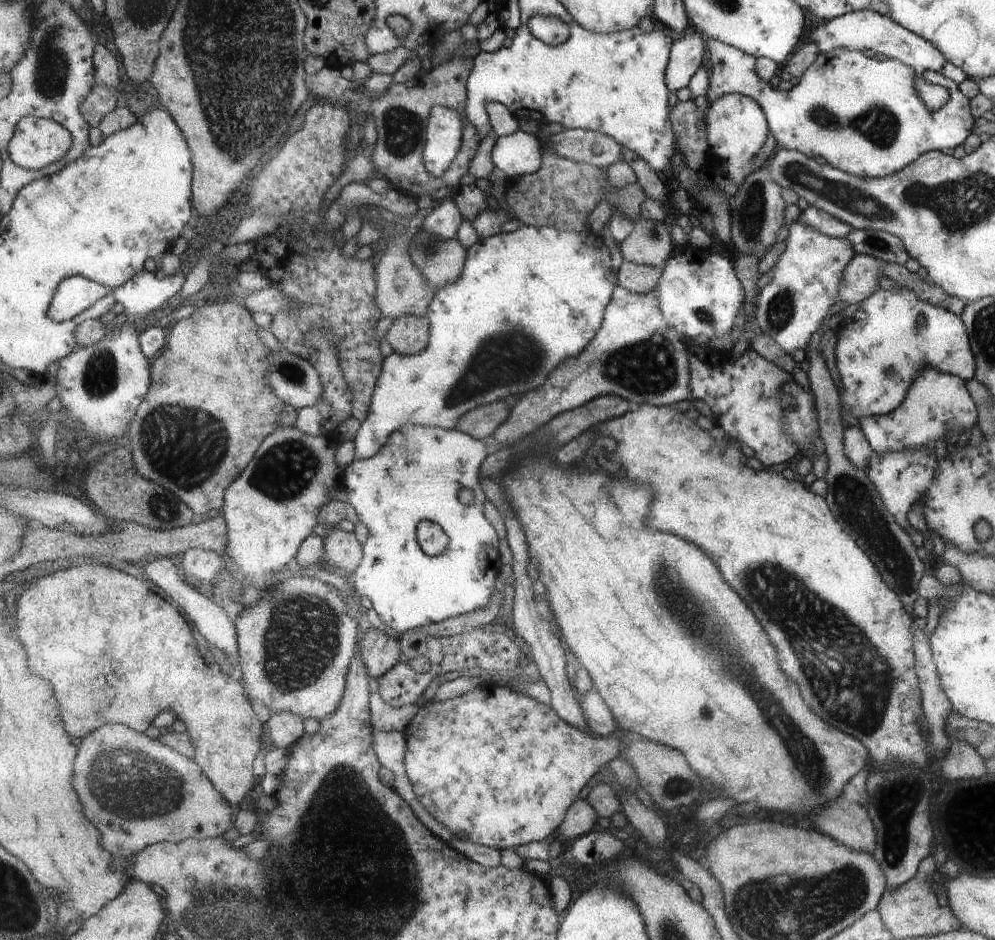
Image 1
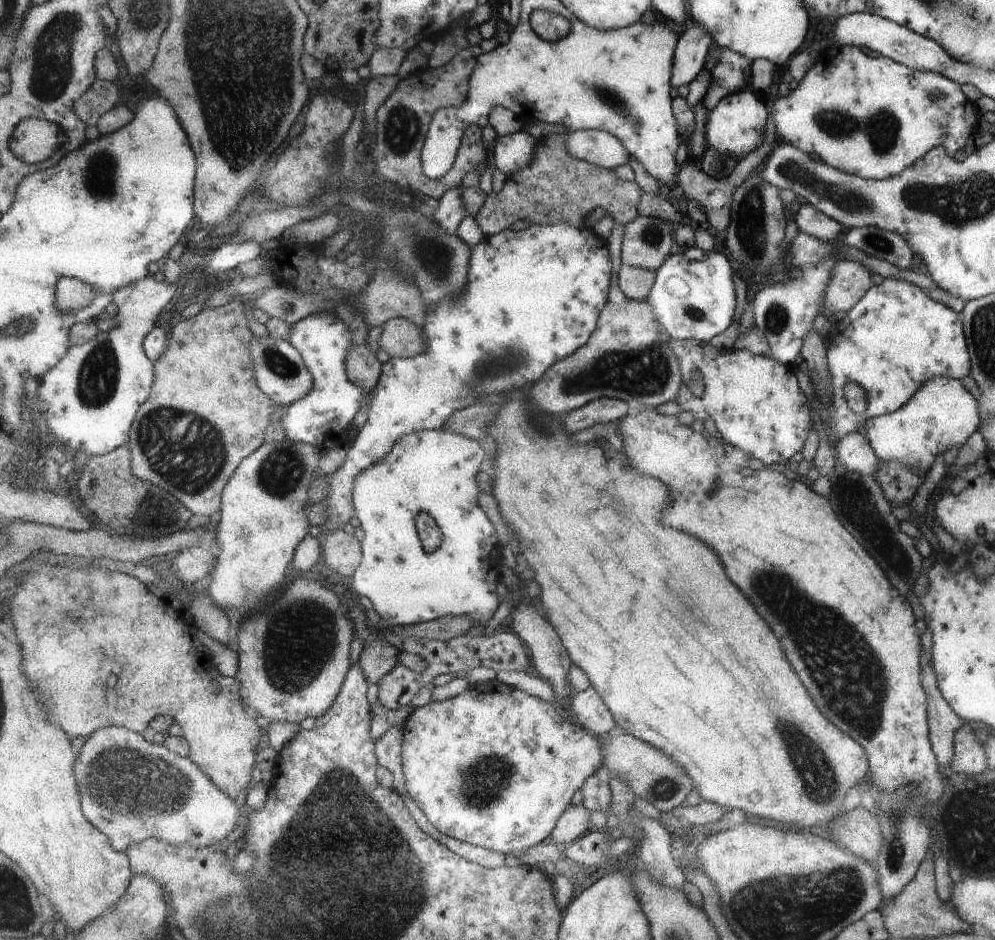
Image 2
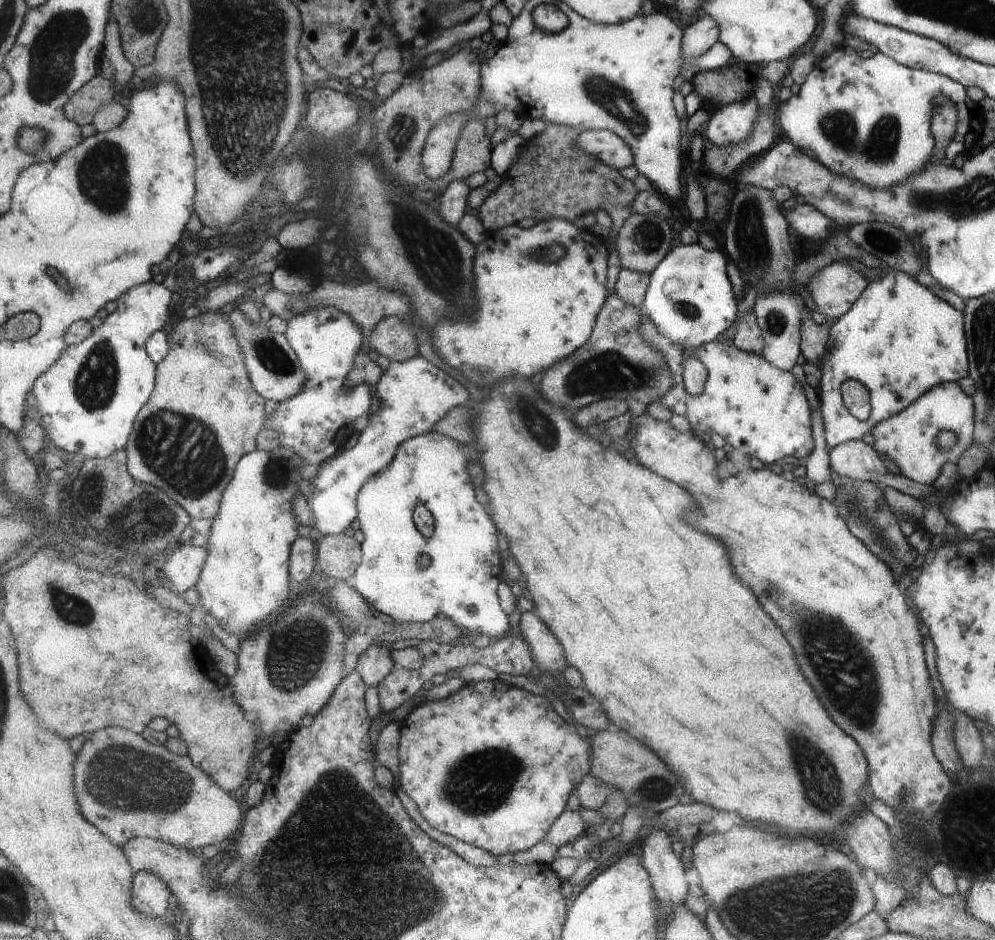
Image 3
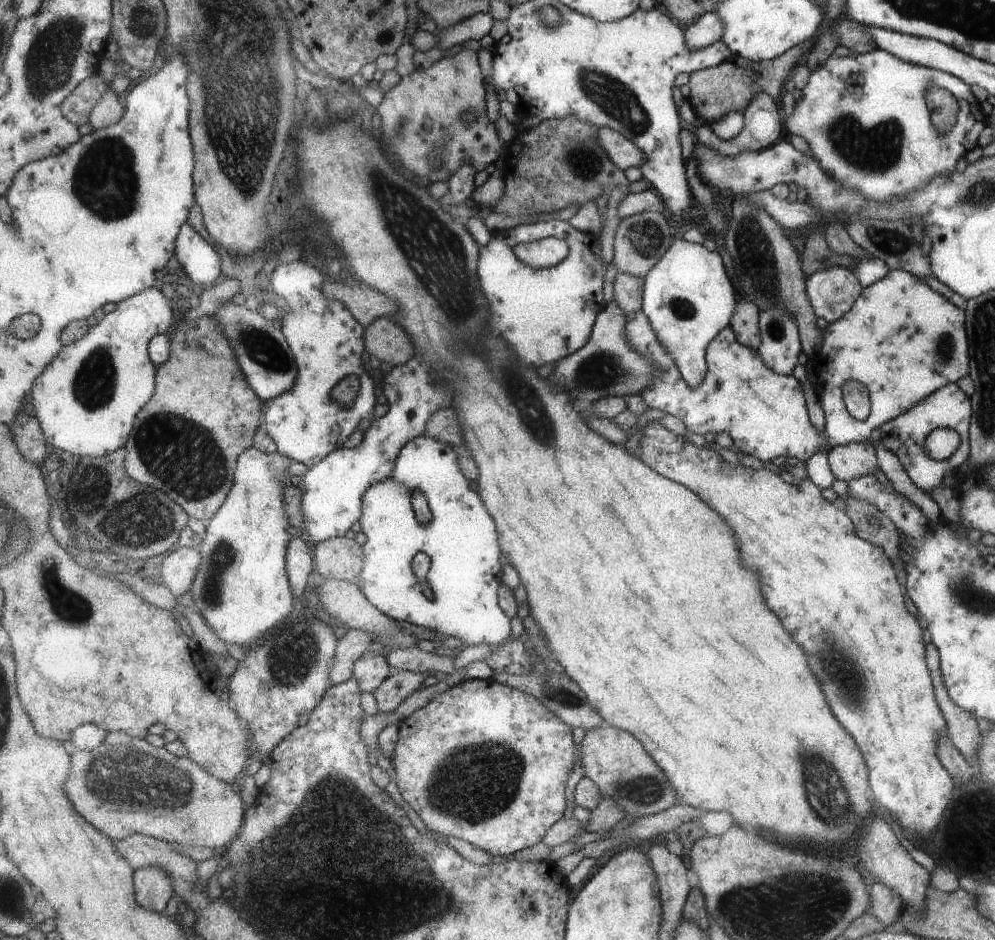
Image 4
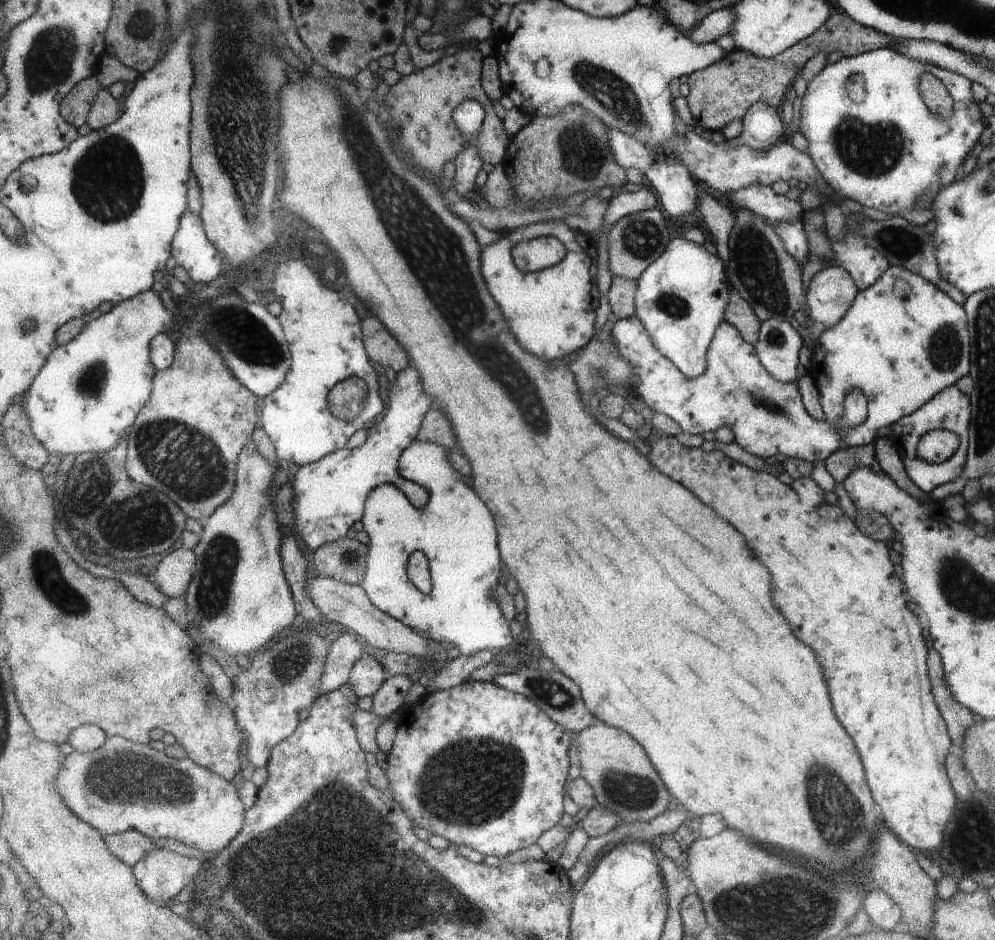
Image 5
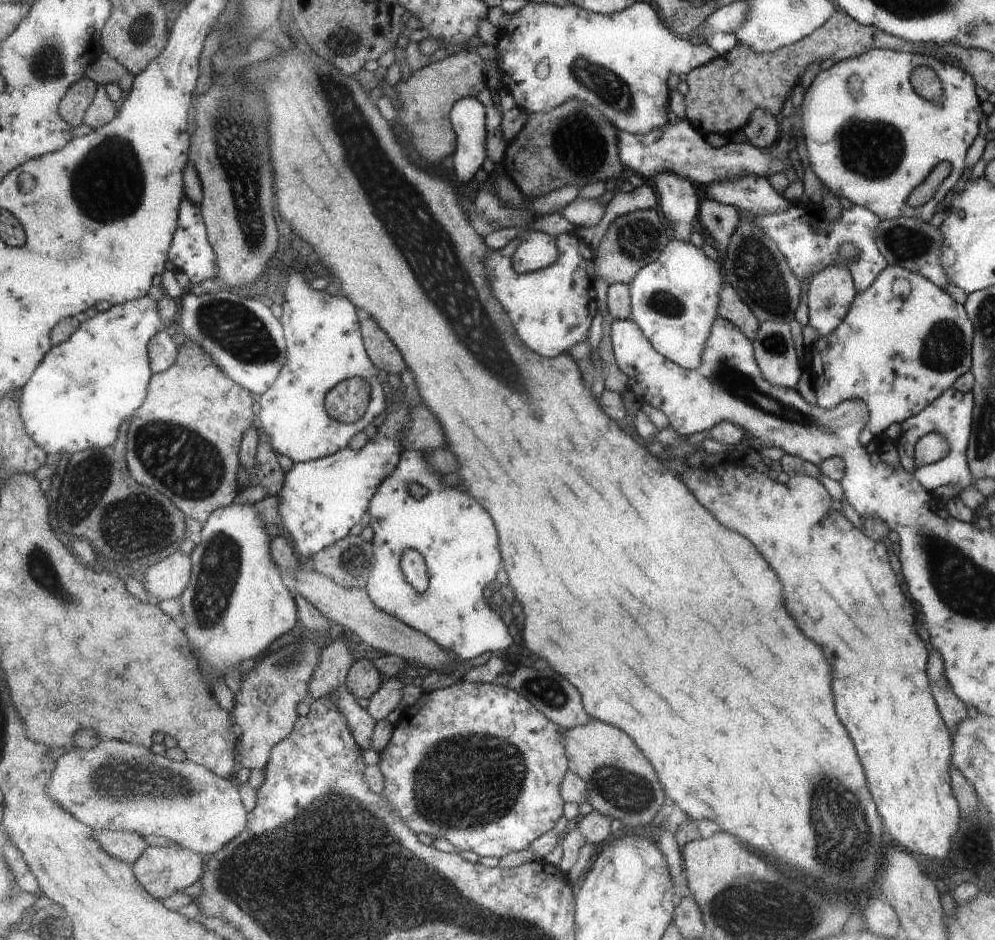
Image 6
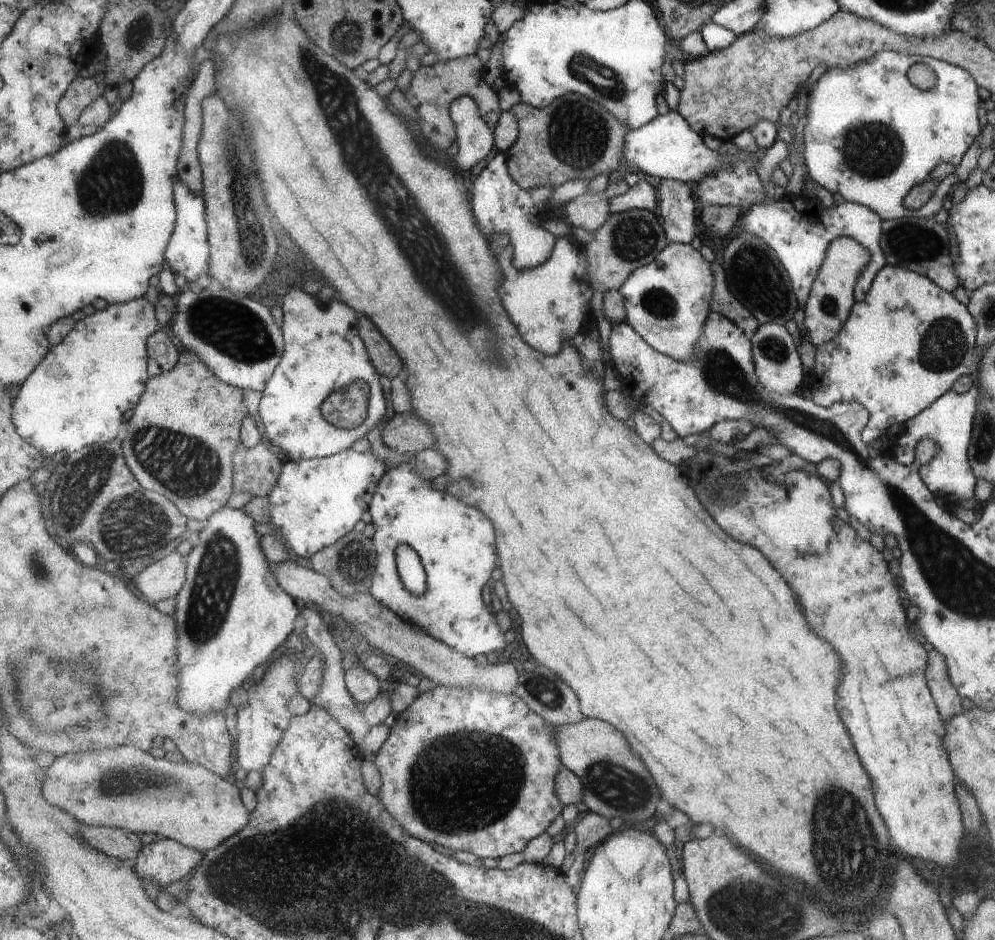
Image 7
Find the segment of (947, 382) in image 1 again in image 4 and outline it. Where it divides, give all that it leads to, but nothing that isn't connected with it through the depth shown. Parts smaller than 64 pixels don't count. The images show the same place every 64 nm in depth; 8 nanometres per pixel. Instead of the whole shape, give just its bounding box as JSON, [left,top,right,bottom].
[874,383,971,493]

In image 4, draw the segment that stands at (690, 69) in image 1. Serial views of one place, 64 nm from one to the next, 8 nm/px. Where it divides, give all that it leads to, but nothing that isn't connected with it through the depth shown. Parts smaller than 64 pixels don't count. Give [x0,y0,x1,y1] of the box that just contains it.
[685,13,724,50]

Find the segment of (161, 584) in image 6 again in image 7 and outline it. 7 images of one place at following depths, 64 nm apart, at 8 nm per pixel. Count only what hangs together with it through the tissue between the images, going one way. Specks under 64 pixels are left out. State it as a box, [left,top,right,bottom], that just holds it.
[130,551,187,603]

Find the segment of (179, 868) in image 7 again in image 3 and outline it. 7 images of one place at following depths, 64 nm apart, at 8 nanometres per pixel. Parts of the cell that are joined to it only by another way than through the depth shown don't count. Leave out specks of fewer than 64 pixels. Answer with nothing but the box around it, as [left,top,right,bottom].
[132,871,171,920]

